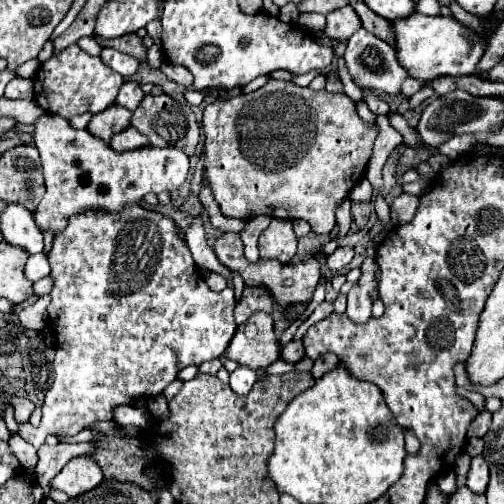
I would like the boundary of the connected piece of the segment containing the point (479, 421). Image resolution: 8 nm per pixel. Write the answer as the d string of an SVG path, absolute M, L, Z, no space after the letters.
M480 411L476 419L472 419L472 425L468 429L468 439L472 437L482 438L490 428L490 413Z

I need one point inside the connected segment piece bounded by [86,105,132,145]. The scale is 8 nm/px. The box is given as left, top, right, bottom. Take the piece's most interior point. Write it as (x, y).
(115, 119)

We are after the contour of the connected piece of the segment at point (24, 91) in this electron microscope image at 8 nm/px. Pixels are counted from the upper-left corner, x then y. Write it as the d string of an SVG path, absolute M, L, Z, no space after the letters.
M16 77L14 81L8 83L6 91L4 91L4 97L6 99L34 99L32 97L32 81L30 79L20 79Z

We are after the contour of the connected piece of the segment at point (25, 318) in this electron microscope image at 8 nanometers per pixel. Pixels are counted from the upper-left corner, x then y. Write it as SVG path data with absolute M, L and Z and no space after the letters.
M40 297L38 301L34 301L32 305L28 305L26 309L22 309L18 313L20 317L20 323L24 329L32 329L32 331L42 331L44 329L44 321L48 319L48 313L46 313L46 307L50 303L50 297Z

